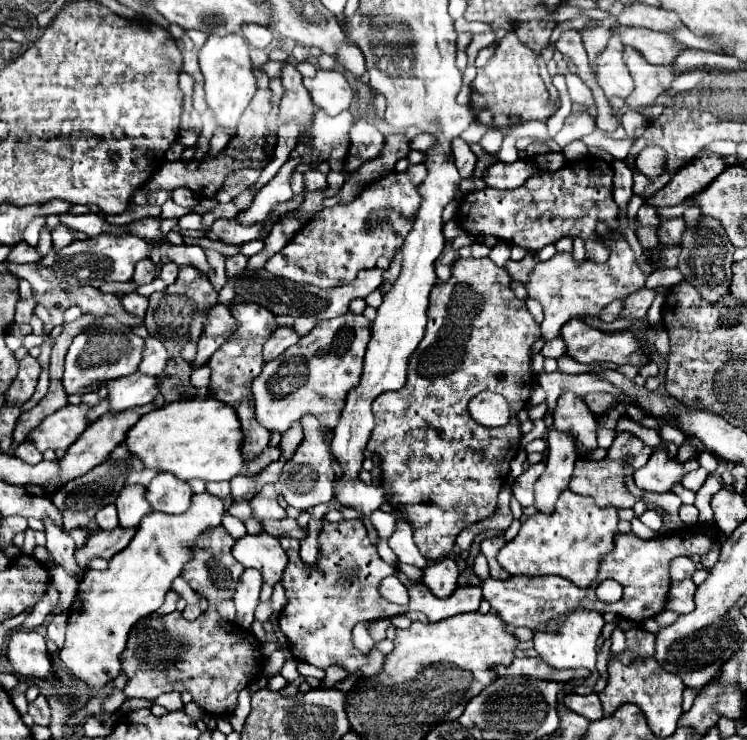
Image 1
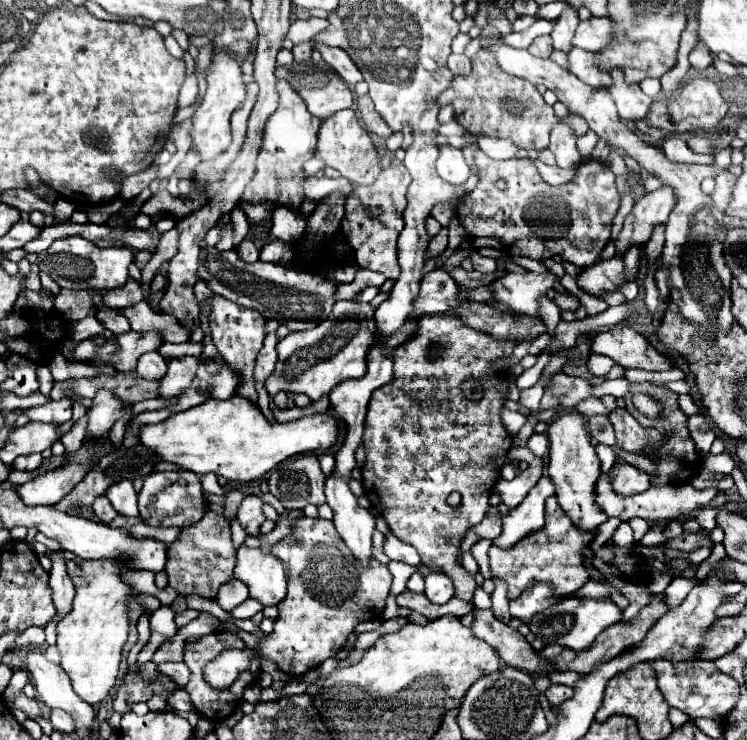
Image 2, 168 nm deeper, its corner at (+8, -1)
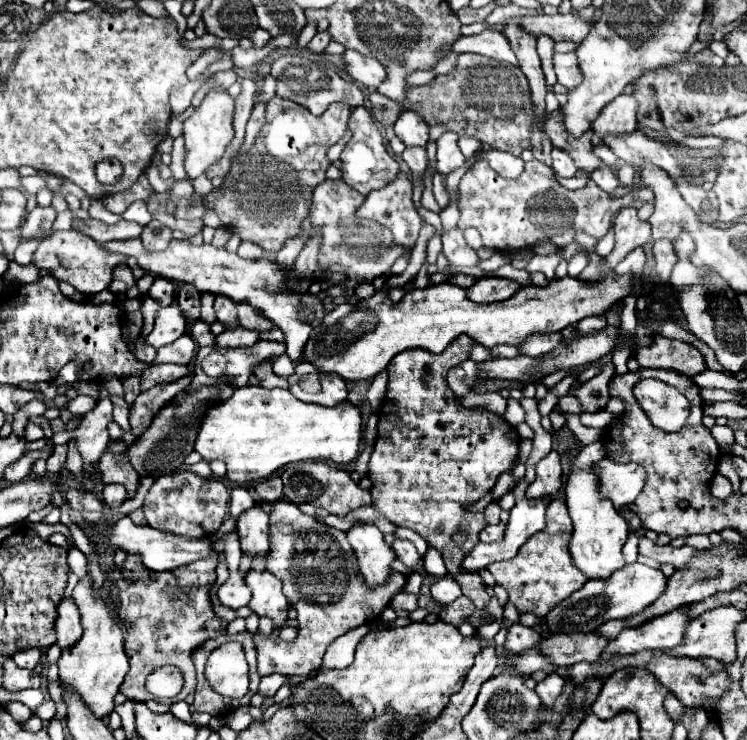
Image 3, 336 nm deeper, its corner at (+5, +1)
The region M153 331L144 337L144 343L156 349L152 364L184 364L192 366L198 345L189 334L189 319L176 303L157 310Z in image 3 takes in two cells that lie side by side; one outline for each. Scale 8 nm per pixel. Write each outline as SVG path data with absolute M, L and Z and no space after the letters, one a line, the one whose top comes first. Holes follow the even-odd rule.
M176 303L157 310L153 331L144 337L144 343L158 349L178 340L183 334L189 333L189 319L180 312Z
M189 333L183 334L178 340L174 340L171 344L156 349L156 356L152 364L184 364L192 366L198 345Z

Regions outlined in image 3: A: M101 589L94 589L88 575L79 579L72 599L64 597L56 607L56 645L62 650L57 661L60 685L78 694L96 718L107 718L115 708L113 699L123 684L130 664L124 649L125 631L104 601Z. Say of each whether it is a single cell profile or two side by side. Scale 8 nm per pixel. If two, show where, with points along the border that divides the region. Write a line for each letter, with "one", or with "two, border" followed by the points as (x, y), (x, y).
A: two, border (72, 598), (79, 612), (81, 634), (78, 640), (62, 651)

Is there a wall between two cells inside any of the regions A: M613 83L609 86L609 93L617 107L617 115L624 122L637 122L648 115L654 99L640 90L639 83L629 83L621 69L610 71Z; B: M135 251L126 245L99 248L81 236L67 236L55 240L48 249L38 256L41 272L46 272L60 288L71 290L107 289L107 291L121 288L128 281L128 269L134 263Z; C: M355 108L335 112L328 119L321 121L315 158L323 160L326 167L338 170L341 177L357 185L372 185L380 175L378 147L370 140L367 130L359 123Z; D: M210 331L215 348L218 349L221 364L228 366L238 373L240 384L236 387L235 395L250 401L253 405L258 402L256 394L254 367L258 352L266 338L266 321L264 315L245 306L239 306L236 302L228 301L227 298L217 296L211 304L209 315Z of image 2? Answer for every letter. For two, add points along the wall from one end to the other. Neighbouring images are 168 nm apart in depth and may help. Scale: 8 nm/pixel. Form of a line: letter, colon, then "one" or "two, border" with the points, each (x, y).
A: one
B: one
C: one
D: one

